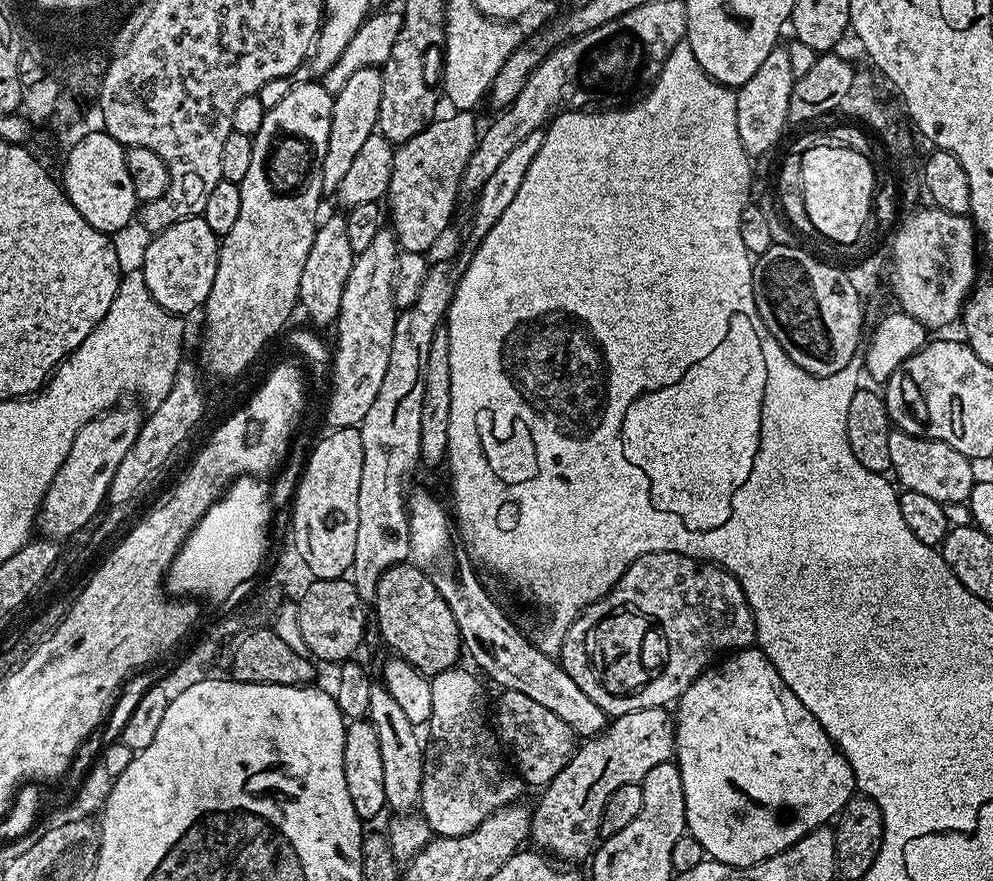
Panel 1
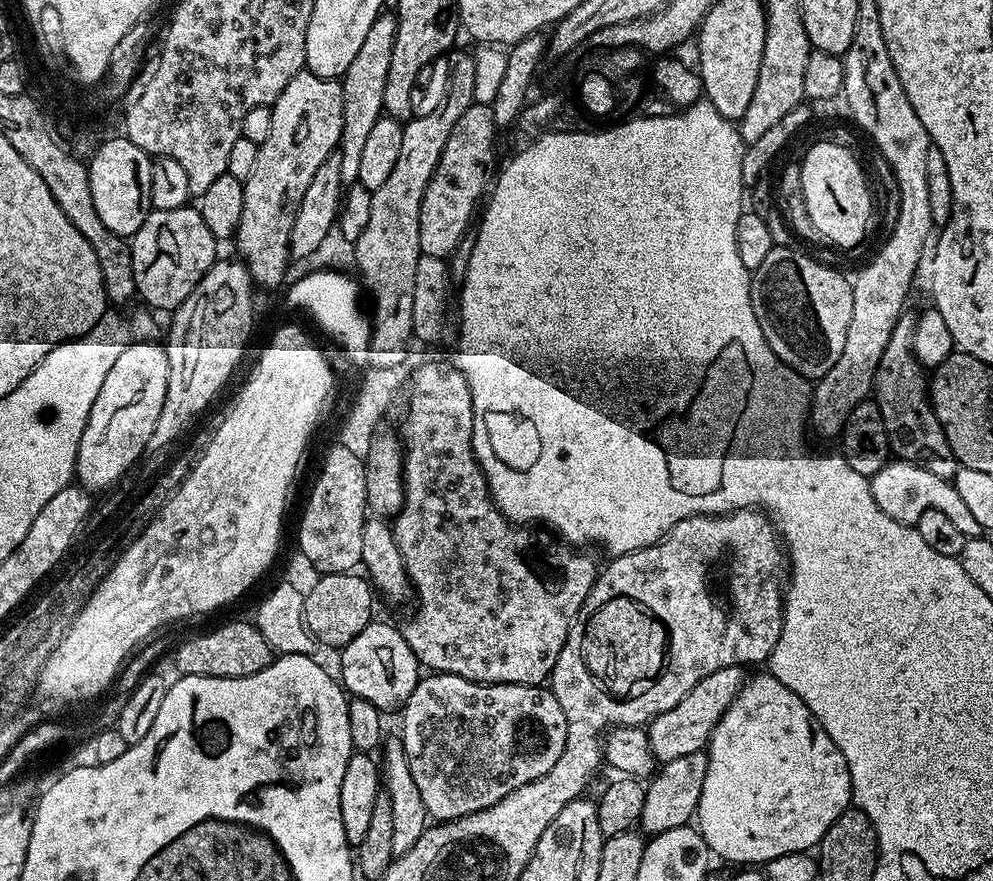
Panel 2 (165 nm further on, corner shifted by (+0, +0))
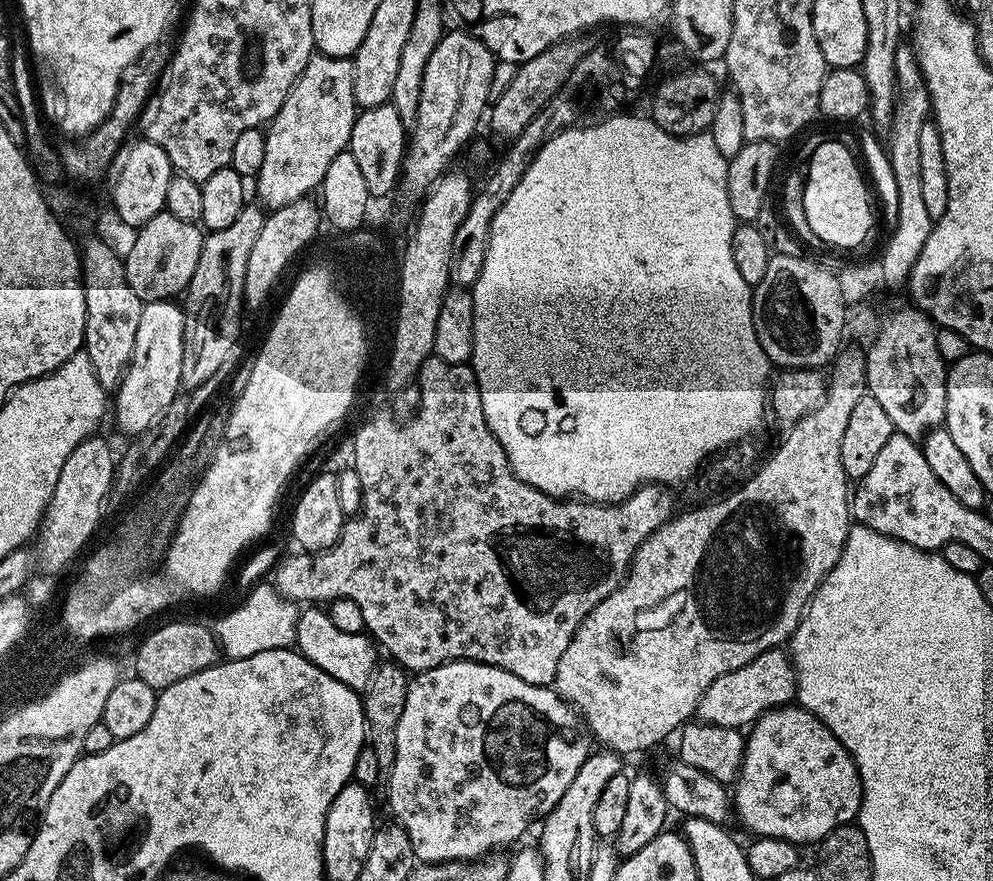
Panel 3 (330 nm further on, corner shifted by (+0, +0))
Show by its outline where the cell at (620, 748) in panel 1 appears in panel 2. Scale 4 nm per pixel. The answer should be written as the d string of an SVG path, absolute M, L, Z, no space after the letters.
M739 664L714 670L714 674L706 674L706 678L702 678L702 682L698 682L698 686L694 686L694 690L690 690L690 694L686 694L686 698L678 702L678 706L670 706L670 710L649 720L646 727L650 750L655 754L657 761L665 764L674 762L674 758L683 758L685 754L705 751L714 726L718 726L722 714L726 714L730 702L734 702L745 679L745 669Z

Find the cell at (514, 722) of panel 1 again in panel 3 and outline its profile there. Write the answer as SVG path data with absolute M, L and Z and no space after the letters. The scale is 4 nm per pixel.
M473 660L446 662L425 672L417 672L411 677L406 694L406 706L402 706L402 718L398 718L394 766L386 772L388 808L396 815L393 816L395 823L399 824L402 830L406 830L406 838L410 838L410 846L417 861L425 864L441 864L447 860L478 860L481 856L504 850L507 844L514 843L532 823L535 825L552 812L554 806L558 806L562 794L566 794L570 782L574 782L574 774L578 774L582 762L586 762L586 758L590 755L588 744L590 745L590 733L579 712L571 704L567 704L551 687L522 682L522 678L514 678L514 674L482 662Z

